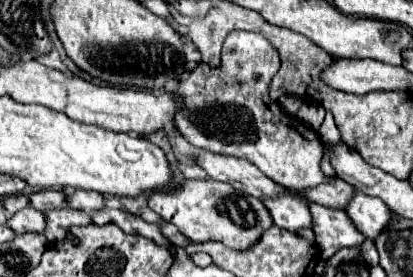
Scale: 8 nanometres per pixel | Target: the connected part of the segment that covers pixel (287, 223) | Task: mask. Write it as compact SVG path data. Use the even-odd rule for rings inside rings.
M282 195L276 199L266 199L264 205L270 209L274 223L286 231L298 233L300 229L312 229L312 215L308 205L296 195Z

